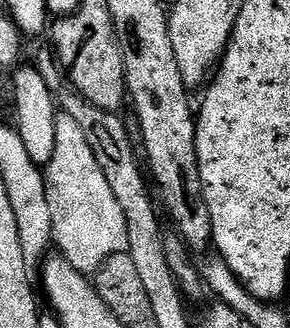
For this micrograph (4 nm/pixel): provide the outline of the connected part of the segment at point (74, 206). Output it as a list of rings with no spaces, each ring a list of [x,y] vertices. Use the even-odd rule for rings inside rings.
[[[61,111],[56,112],[55,115],[55,150],[53,159],[49,159],[49,163],[45,166],[43,178],[45,179],[45,195],[49,199],[49,215],[53,215],[51,239],[58,256],[64,257],[73,268],[84,275],[94,275],[99,272],[108,257],[126,250],[125,215],[121,215],[117,195],[113,195],[97,159],[93,159],[93,150],[85,139],[85,131],[81,131],[81,126],[70,115],[65,115]]]

